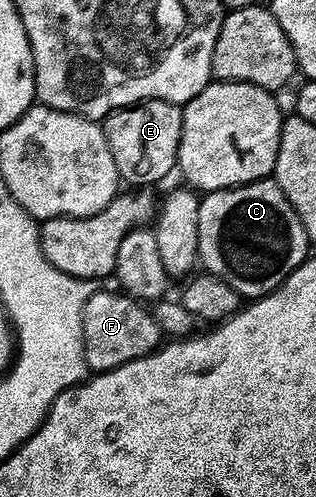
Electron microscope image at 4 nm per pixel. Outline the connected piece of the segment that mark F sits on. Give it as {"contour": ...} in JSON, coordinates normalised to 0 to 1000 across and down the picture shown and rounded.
{"contour":[[[320,579],[297,594],[285,594],[285,602],[272,602],[272,618],[259,626],[259,682],[266,684],[266,720],[272,722],[282,744],[301,746],[304,751],[329,751],[342,742],[373,738],[386,730],[411,730],[424,722],[456,718],[468,710],[487,708],[513,686],[513,664],[506,664],[500,650],[481,640],[478,628],[472,628],[472,624],[459,620],[453,612],[446,612],[446,608],[434,606],[430,600],[405,596],[405,592],[389,586],[364,588],[367,590],[351,590],[348,584]]]}

